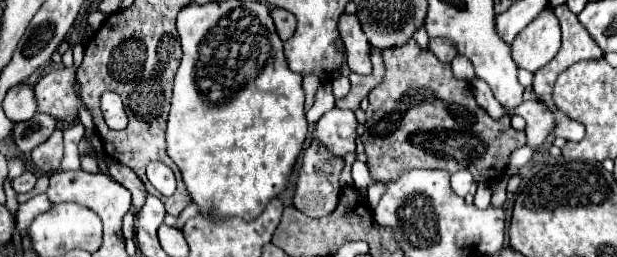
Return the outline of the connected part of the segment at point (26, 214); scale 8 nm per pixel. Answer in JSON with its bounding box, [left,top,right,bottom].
[17,195,51,231]

